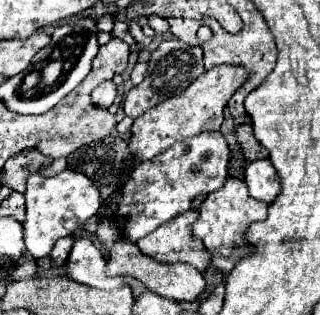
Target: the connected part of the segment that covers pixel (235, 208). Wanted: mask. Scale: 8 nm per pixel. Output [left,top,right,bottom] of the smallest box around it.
[193,178,267,274]

